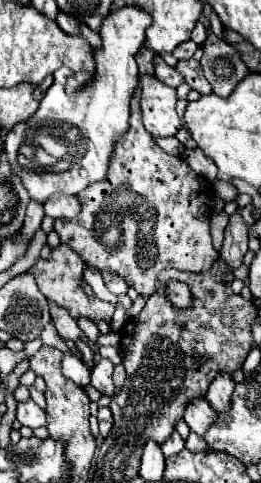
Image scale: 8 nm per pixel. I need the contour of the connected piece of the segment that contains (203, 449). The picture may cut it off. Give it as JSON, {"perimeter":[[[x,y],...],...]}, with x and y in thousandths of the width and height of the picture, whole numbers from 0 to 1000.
{"perimeter":[[[728,896],[728,905],[713,909],[713,930],[736,934],[736,938],[797,938],[797,934],[812,934],[812,930],[789,921],[789,913],[766,909],[766,905],[743,901],[743,896]]]}

